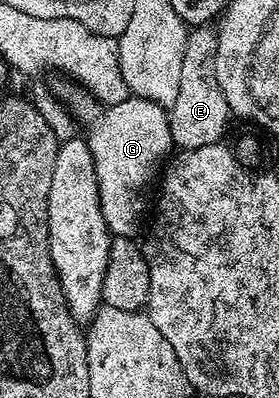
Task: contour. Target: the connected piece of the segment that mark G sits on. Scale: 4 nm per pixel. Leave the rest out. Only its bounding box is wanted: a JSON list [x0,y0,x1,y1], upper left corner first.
[64,95,172,239]

